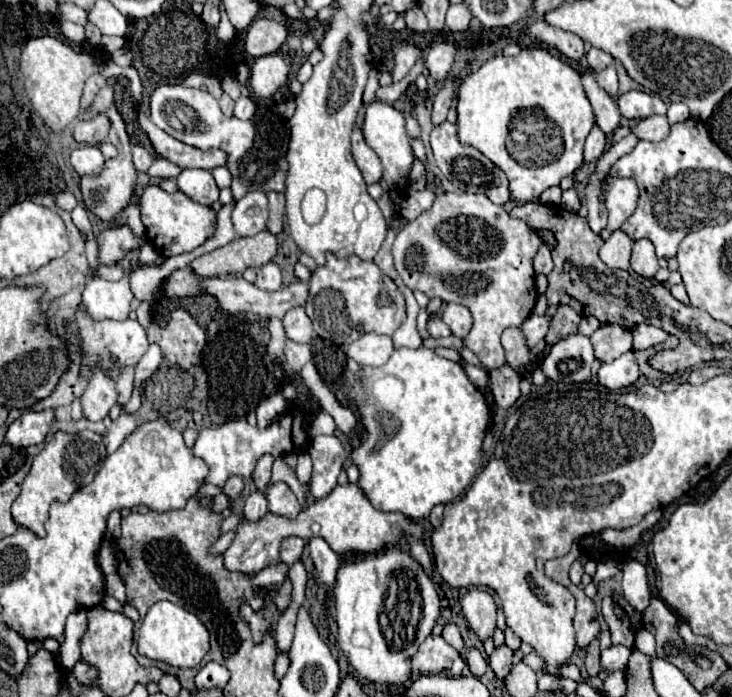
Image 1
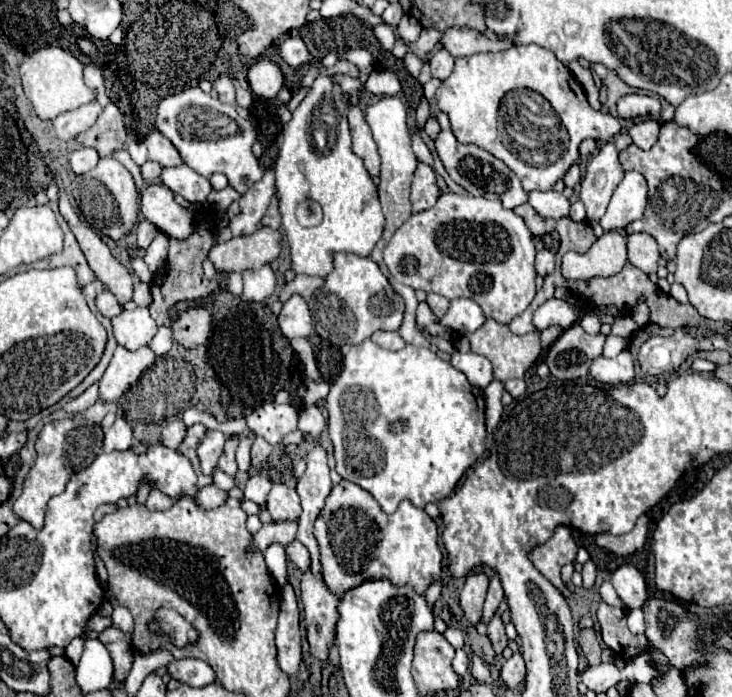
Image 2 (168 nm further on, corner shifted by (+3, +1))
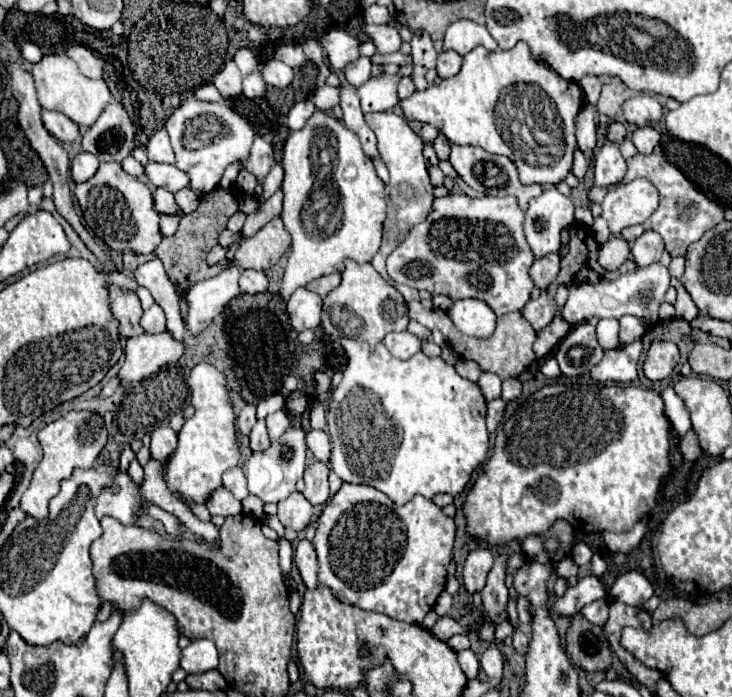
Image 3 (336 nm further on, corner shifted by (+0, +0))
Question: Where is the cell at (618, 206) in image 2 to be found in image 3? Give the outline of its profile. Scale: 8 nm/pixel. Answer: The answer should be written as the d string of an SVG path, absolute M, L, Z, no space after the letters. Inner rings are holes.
M636 178L628 184L618 184L602 202L602 218L608 222L614 236L622 228L642 224L658 208L658 192L650 180Z

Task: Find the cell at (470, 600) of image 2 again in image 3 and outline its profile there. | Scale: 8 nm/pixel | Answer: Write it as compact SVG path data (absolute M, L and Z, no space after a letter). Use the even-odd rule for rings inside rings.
M474 550L468 554L468 560L464 564L464 588L468 594L482 592L484 580L488 572L492 570L494 556L490 550Z

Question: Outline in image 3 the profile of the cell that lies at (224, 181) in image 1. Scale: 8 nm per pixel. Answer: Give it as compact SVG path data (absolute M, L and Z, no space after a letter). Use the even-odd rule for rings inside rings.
M232 164L232 166L228 166L226 170L224 170L224 174L222 174L222 180L220 180L220 188L234 188L234 182L236 182L236 176L238 176L238 170L240 170L240 166L238 164Z

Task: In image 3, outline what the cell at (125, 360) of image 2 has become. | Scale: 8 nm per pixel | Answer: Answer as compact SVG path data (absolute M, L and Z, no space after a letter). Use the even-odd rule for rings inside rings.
M162 332L162 334L154 334L154 336L148 336L148 334L140 334L140 336L132 336L126 340L126 348L124 348L124 364L118 372L118 378L120 382L136 382L136 380L142 380L142 378L148 378L150 374L158 372L162 366L170 366L170 364L176 364L178 358L182 356L182 342L176 342L168 332Z

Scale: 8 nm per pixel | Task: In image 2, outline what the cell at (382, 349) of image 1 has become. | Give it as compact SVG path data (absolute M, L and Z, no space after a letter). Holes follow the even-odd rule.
M375 331L373 335L371 335L371 339L377 343L377 345L381 345L381 347L385 347L385 349L389 349L389 351L399 351L399 349L403 349L407 343L403 341L403 337L399 335L399 331L391 331L391 333L387 333L387 331Z

